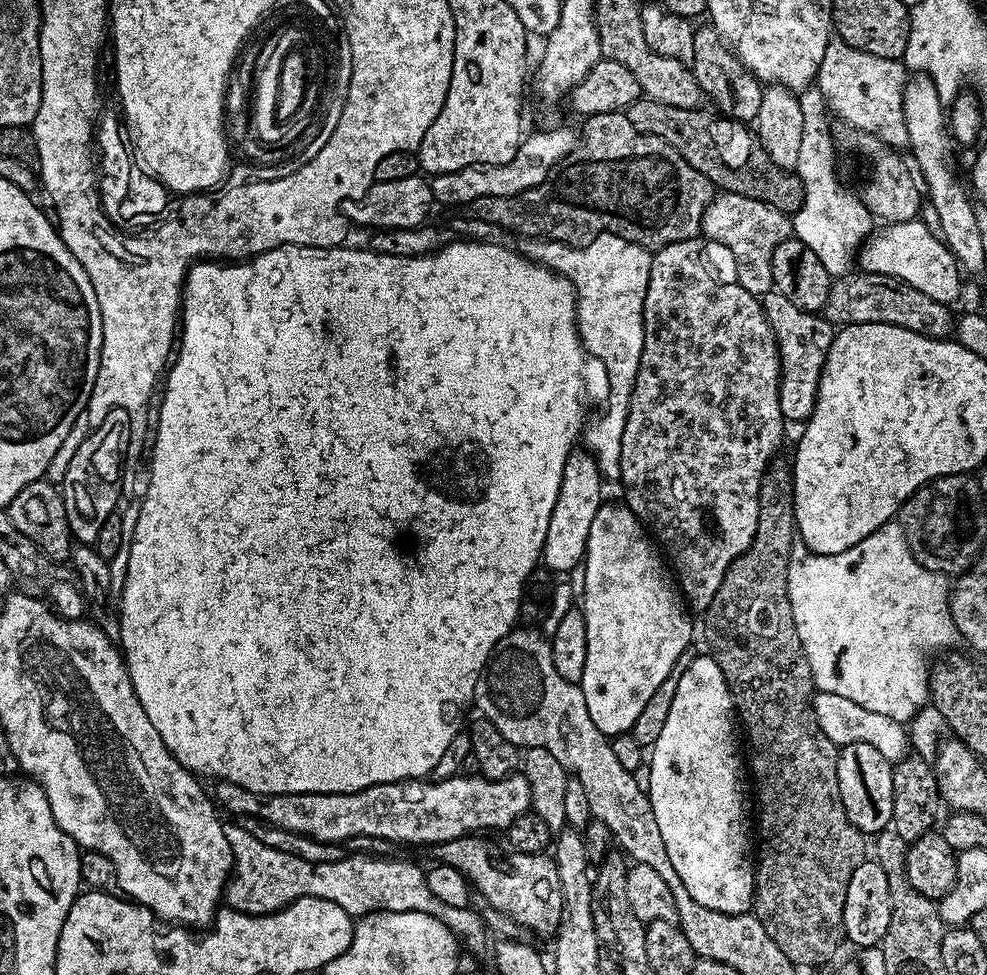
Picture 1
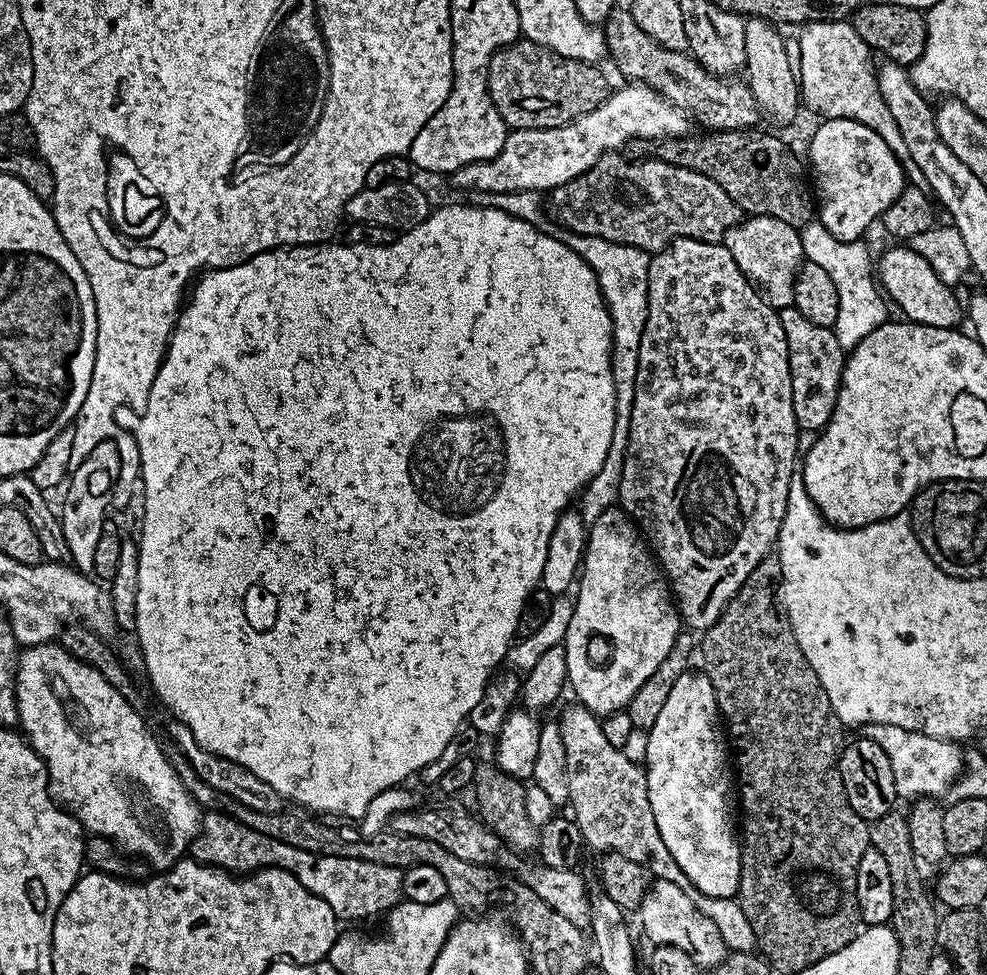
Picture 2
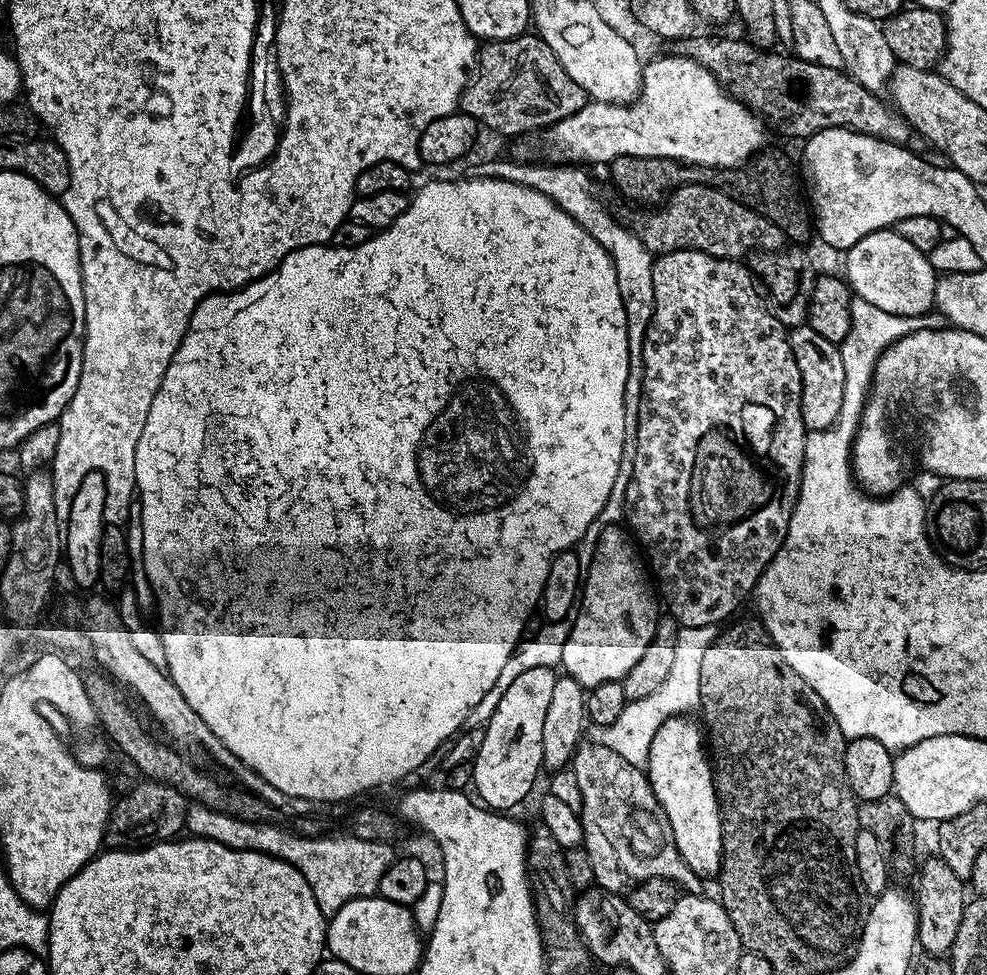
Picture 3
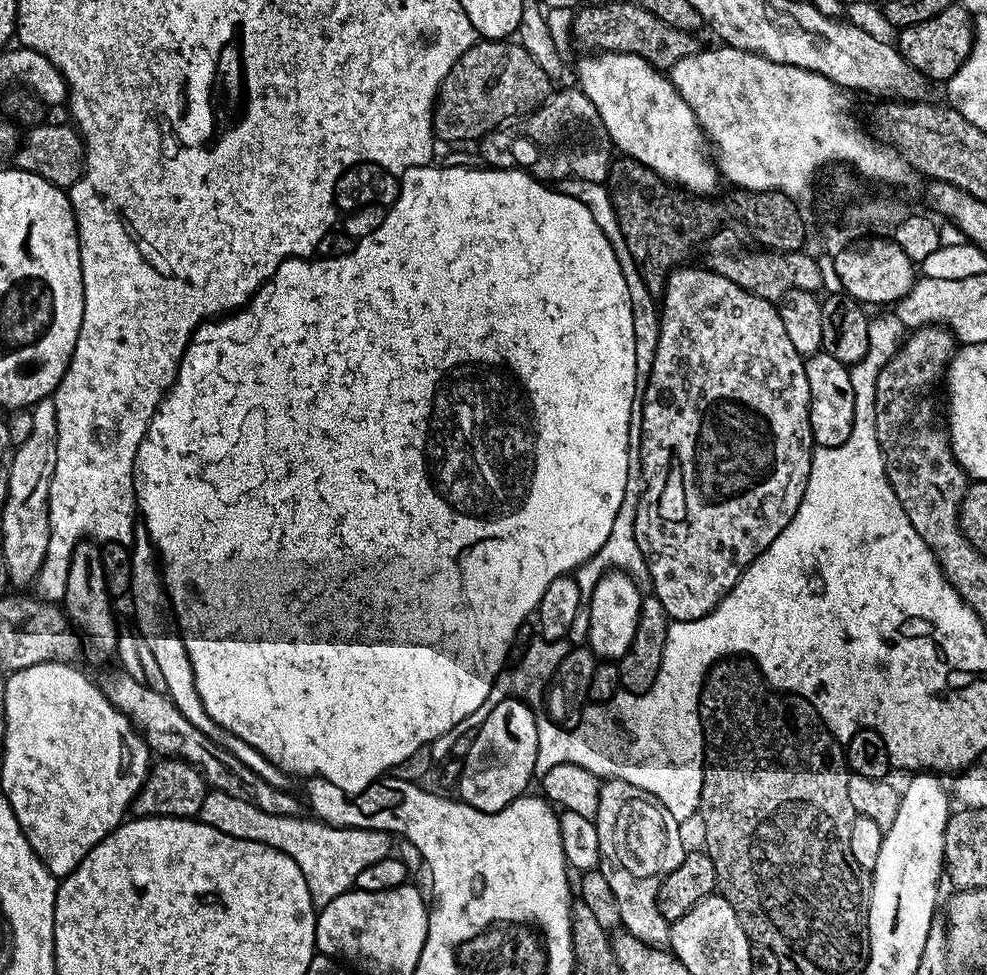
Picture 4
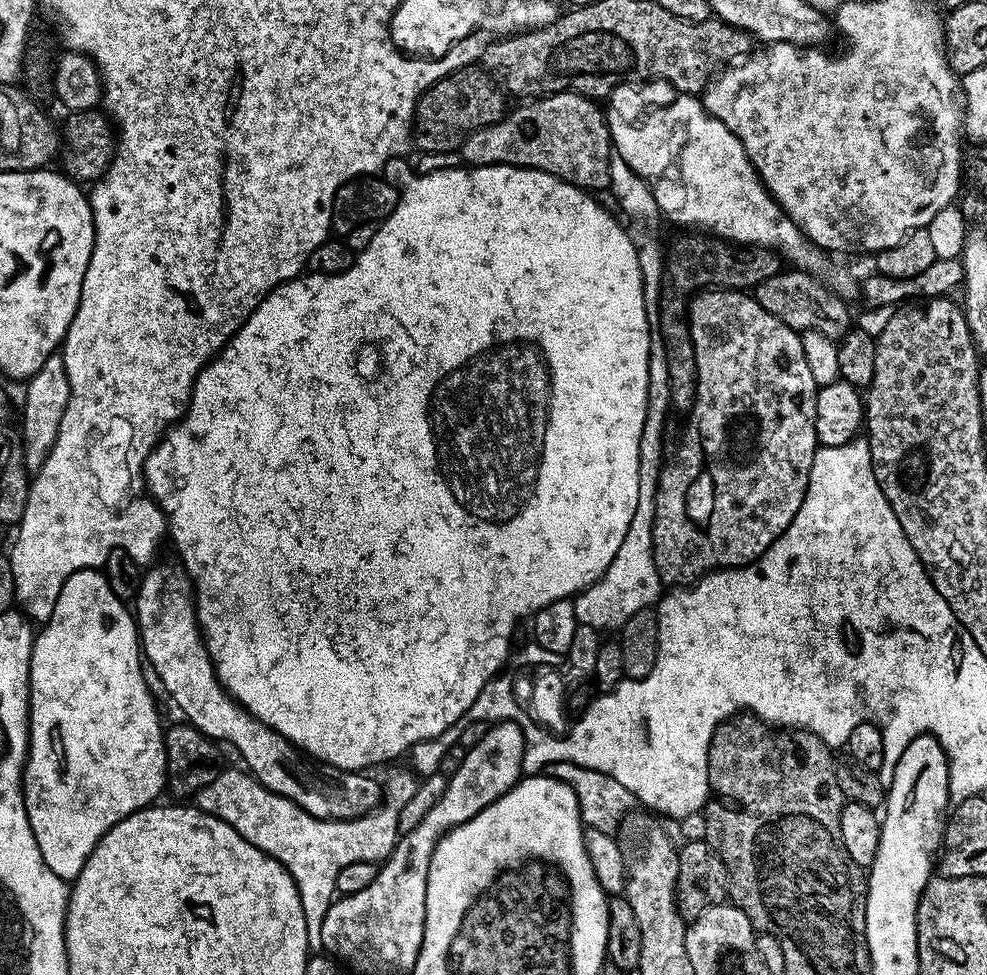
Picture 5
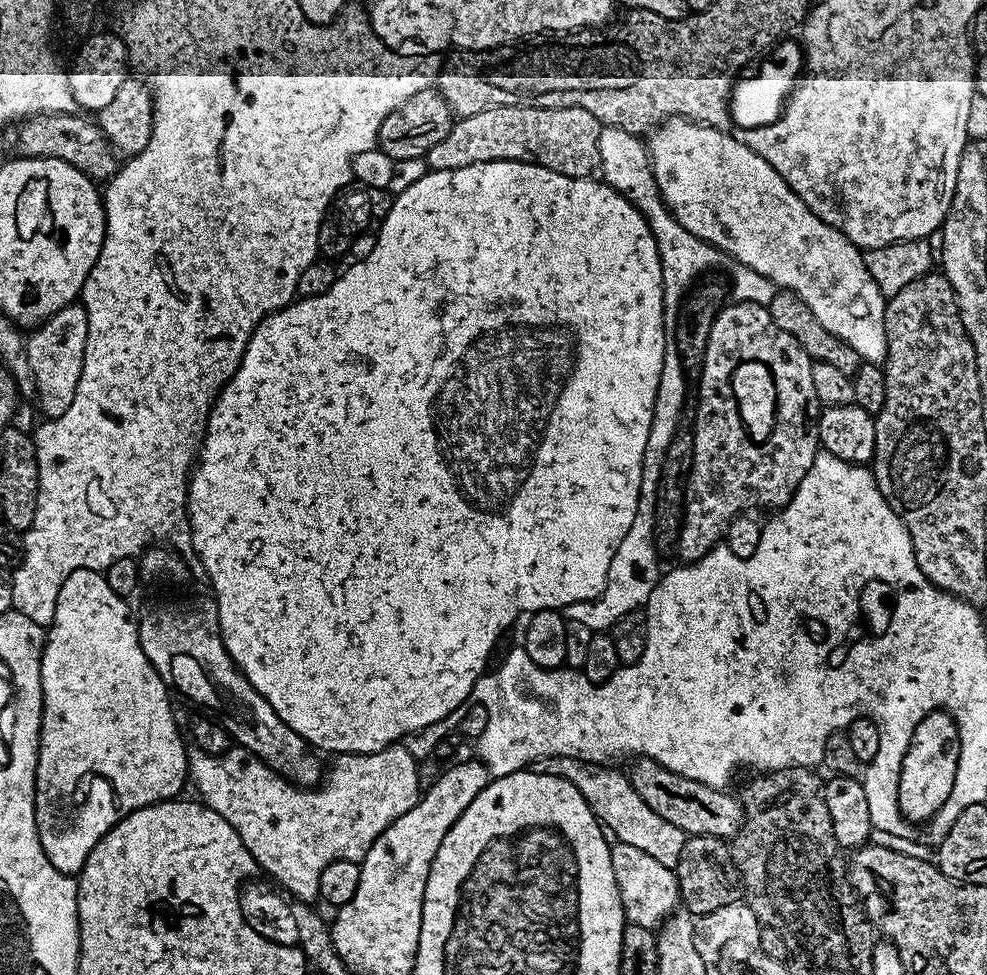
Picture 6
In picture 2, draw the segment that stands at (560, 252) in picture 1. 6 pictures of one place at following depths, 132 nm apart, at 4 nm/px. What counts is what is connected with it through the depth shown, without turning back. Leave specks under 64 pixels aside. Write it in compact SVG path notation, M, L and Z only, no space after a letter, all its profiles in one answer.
M567 230L559 233L560 240L570 250L574 250L596 272L598 286L608 304L612 319L612 381L616 391L616 417L614 418L614 438L610 438L610 450L606 450L606 462L602 470L594 474L592 481L584 487L578 500L578 511L585 525L591 526L606 509L613 507L620 498L622 482L622 462L626 454L628 427L632 417L634 402L634 378L638 370L638 346L641 344L642 330L648 313L649 262L651 255L641 248L629 244L615 244L613 240L597 236L579 236Z

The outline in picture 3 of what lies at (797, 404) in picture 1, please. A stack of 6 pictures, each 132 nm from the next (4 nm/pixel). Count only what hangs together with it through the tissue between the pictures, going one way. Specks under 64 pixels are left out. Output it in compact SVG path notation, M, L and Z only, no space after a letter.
M806 322L788 332L788 341L794 362L798 362L798 374L802 382L802 422L808 432L826 430L838 418L838 410L842 410L842 389L846 386L840 345L822 338L822 334L818 334L818 330L814 330Z

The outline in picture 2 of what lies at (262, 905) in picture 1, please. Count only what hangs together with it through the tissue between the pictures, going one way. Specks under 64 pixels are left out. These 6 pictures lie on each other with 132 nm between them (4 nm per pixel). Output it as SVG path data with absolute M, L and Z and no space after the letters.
M208 810L203 813L200 821L200 835L194 838L190 849L191 859L197 860L199 864L210 864L213 868L221 869L225 872L233 874L251 874L258 868L281 868L290 874L294 874L294 878L298 878L298 882L302 882L302 886L306 886L306 890L310 890L310 894L318 894L318 898L322 898L334 910L337 921L344 920L364 920L367 916L376 916L379 914L387 914L395 904L401 903L403 897L403 876L404 873L394 866L378 866L378 862L362 862L358 858L326 858L322 854L310 854L310 850L297 850L294 846L286 846L286 842L278 842L278 838L266 838L266 834L258 834L258 830L250 830L250 826L242 826L242 822L235 820L233 816L228 816L224 812Z

